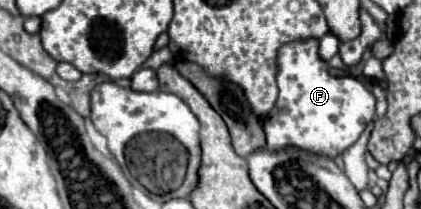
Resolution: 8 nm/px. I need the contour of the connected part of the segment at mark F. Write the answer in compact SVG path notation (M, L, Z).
M318 40L290 42L282 46L278 66L278 104L264 118L266 146L270 150L298 146L334 158L354 144L374 120L374 94L362 80L352 76L330 76L328 64L318 56Z

